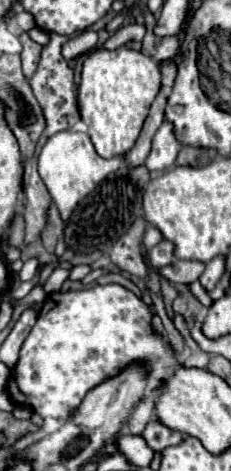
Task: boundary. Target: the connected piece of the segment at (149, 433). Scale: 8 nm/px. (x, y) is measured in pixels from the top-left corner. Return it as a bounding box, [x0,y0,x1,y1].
[144,416,186,450]

